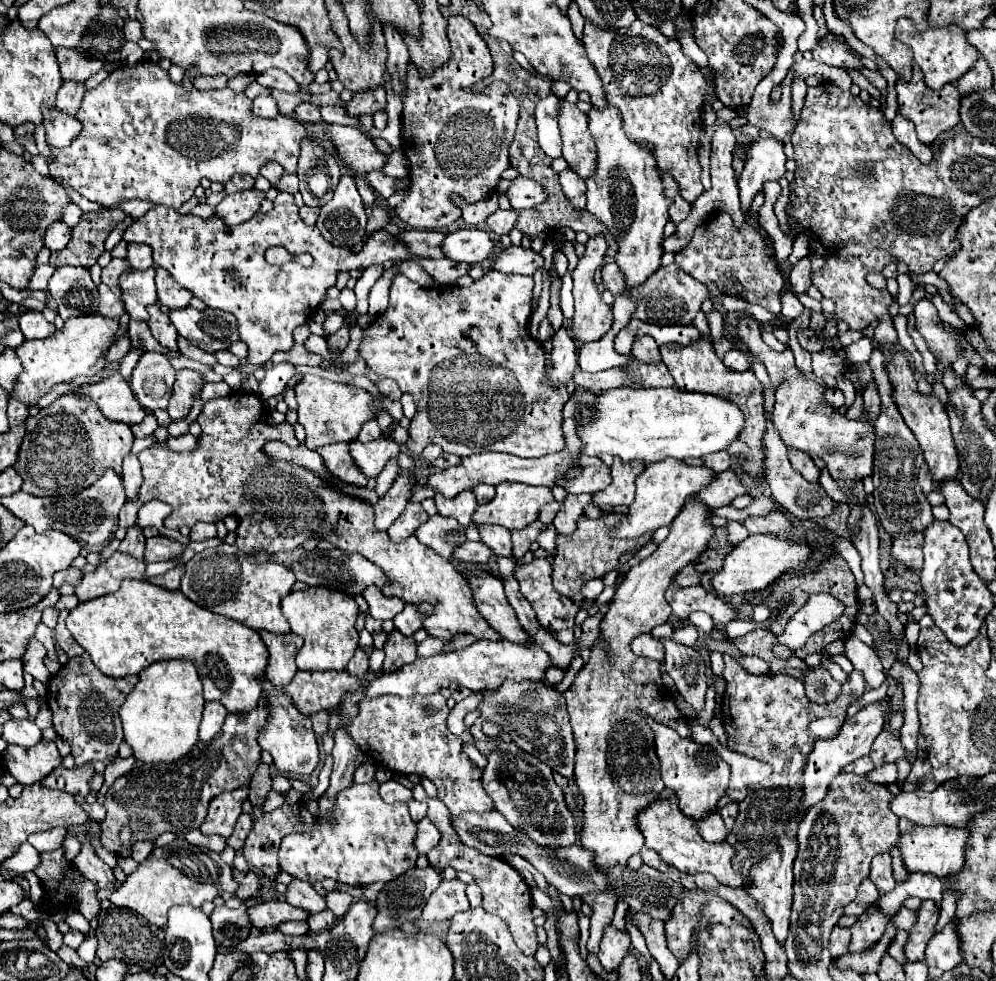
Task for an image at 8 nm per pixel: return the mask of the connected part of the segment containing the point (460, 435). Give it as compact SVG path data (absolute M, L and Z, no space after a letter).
M488 271L480 281L474 281L470 287L462 289L458 285L436 285L430 289L424 289L416 283L412 283L408 277L404 275L396 275L390 287L390 305L388 309L376 317L374 323L370 323L364 329L360 347L358 347L358 355L366 361L366 367L370 371L374 371L378 377L390 377L394 379L400 389L404 393L410 393L416 401L416 417L412 419L410 425L410 439L416 441L418 445L426 445L426 443L436 443L440 445L446 453L454 453L458 457L468 457L474 453L482 453L482 451L504 451L504 453L512 453L518 457L542 457L548 453L556 453L560 449L564 449L564 437L562 437L562 407L568 401L568 391L560 389L558 385L548 385L548 377L546 377L546 369L544 369L544 361L546 355L540 347L540 343L536 339L532 339L530 331L528 331L528 323L530 323L530 301L532 301L532 289L534 289L534 281L532 277L526 275L504 275L500 271Z

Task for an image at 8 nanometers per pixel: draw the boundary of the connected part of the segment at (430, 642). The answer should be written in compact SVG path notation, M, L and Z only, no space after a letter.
M428 636L424 641L418 643L417 654L418 657L430 657L430 655L438 655L441 653L445 641L439 638Z

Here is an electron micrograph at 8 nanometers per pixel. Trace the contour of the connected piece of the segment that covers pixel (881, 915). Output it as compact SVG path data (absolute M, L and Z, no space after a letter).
M876 903L868 905L868 909L858 917L858 921L850 929L852 931L850 951L858 953L858 951L872 947L882 937L888 919L890 919L890 915L884 913Z

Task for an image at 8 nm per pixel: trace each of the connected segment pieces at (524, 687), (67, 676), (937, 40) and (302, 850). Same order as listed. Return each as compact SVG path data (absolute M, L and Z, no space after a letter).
M504 681L496 691L480 691L484 701L480 703L482 717L486 721L500 723L504 731L512 735L512 741L530 755L536 755L546 765L574 765L576 743L566 711L564 697L554 687L544 687L536 681Z
M88 653L70 659L56 675L52 675L46 701L54 715L54 729L58 737L70 743L76 765L86 765L96 759L104 761L106 765L116 761L118 745L124 741L118 709L136 687L136 681L138 675L114 679L100 673Z
M902 17L896 25L896 37L912 47L914 61L922 69L926 85L932 89L940 89L942 85L960 79L966 71L972 69L980 55L976 53L976 49L972 49L972 45L968 45L964 29L956 29L954 25L948 25L948 29L928 29L924 33L916 33L912 21Z
M378 781L366 785L354 783L342 789L336 797L334 815L334 827L318 819L312 833L292 833L284 837L278 853L282 871L310 883L330 877L340 883L364 887L376 881L388 883L416 865L416 823L410 819L408 805L384 803L378 793Z

